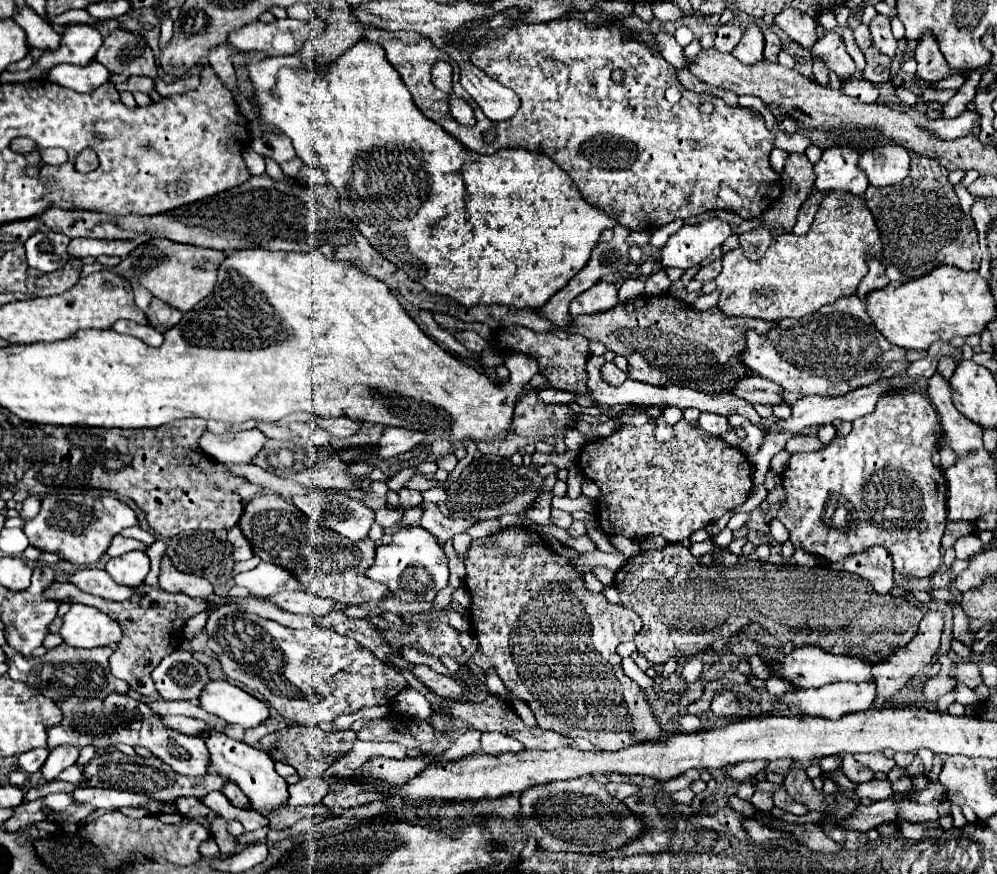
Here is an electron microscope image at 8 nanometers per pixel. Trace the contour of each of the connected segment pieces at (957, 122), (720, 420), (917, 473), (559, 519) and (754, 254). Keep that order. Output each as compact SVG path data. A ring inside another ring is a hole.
M965 109L955 119L945 119L945 117L933 119L927 125L923 125L923 129L937 133L937 137L959 139L959 137L965 137L965 135L971 135L973 127L979 123L979 119L981 119L981 115L979 115L977 109Z
M701 413L699 425L701 425L701 429L705 429L713 437L725 437L725 433L729 431L727 419L717 413Z
M901 391L901 393L887 395L887 403L877 403L873 413L853 421L853 431L845 439L833 439L829 445L825 445L823 451L817 451L817 453L793 453L783 473L783 489L787 493L787 501L777 513L777 519L789 529L789 535L791 535L789 541L793 543L793 547L803 549L811 555L819 555L829 563L837 563L849 555L863 553L865 549L873 545L881 545L891 553L895 573L899 573L903 579L911 581L911 579L923 579L923 577L933 575L941 563L939 547L941 547L941 537L943 537L943 529L947 523L947 481L945 481L945 475L941 473L941 467L935 467L931 461L933 451L939 449L939 443L941 443L941 423L939 423L935 407L929 403L927 397L919 393Z
M551 508L551 523L553 525L557 525L557 527L563 527L563 529L567 529L569 525L573 522L572 515L568 512Z
M757 228L741 234L739 243L745 256L751 261L757 261L763 257L771 240L772 235L769 231Z

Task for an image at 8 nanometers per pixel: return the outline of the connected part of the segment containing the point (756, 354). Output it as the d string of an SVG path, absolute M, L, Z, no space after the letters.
M857 295L841 297L833 305L825 305L819 311L809 313L801 319L781 319L777 323L777 327L773 327L767 335L757 335L751 331L747 335L747 349L745 349L743 361L753 373L779 383L783 387L787 405L793 405L795 401L799 401L805 395L821 395L821 397L829 397L829 399L841 397L857 387L871 385L881 379L893 379L895 375L905 373L905 369L909 367L907 351L897 345L891 345L877 331L871 317L867 315L865 305L861 303L861 299Z

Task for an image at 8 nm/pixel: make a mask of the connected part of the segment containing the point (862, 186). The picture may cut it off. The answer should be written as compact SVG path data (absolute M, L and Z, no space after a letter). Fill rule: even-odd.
M829 147L823 149L819 163L813 167L817 173L817 189L843 189L855 195L865 193L869 181L857 165L859 153L851 147Z

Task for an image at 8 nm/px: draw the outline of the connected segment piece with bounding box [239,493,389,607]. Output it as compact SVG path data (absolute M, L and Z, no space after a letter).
M275 493L257 496L245 503L239 527L249 539L255 555L259 555L263 561L271 561L293 573L299 573L307 593L333 599L343 607L363 605L367 601L381 601L389 597L389 589L385 585L369 581L365 577L365 571L373 563L377 549L371 539L349 541L339 533L333 533L331 529L321 529L321 525L309 521L305 513L301 513L301 509Z

